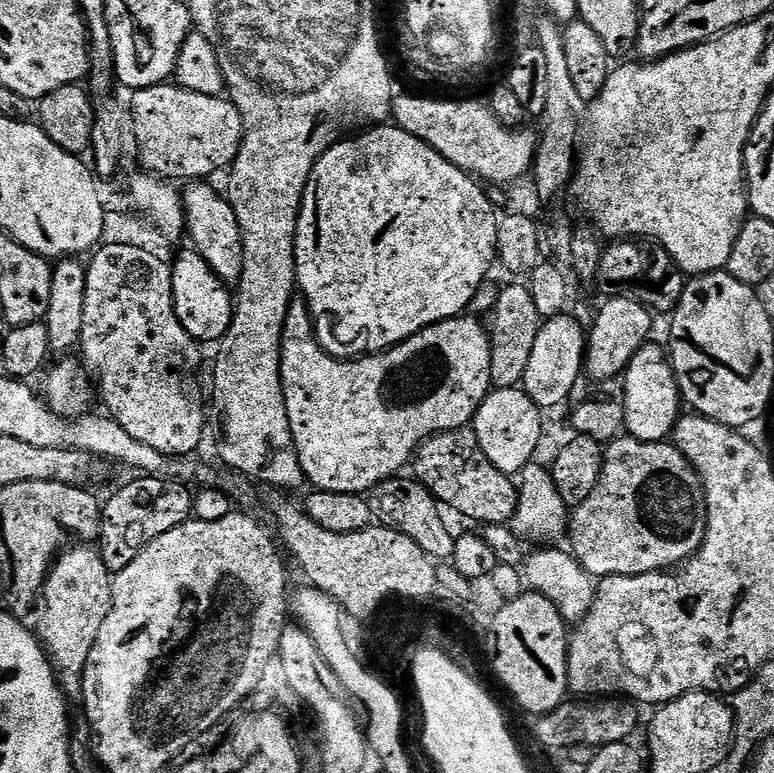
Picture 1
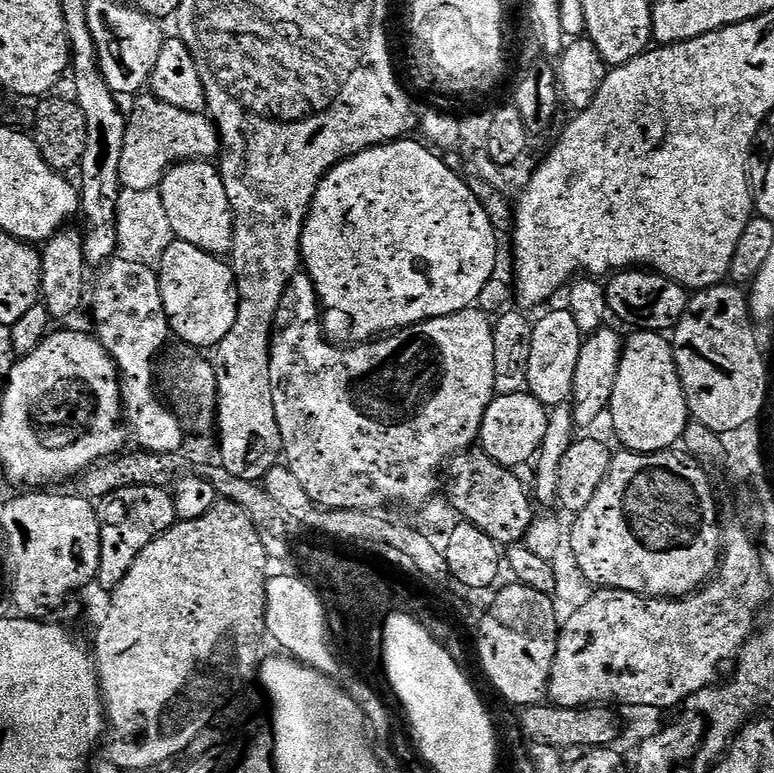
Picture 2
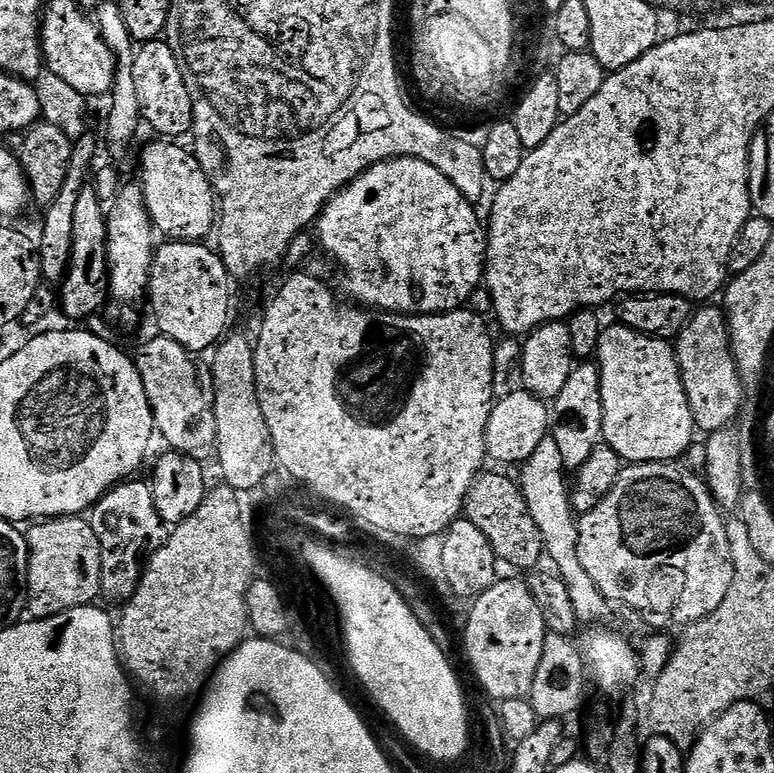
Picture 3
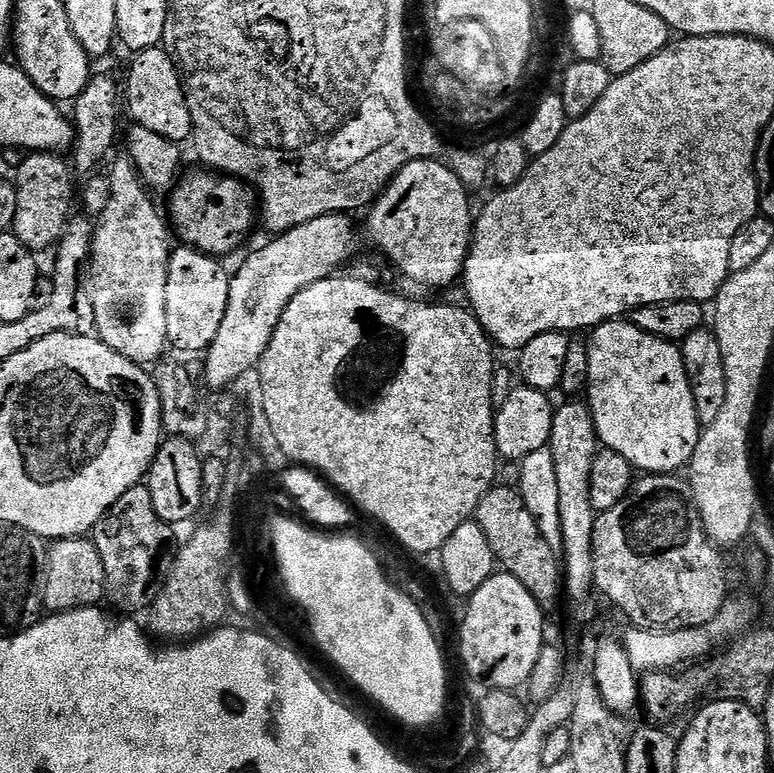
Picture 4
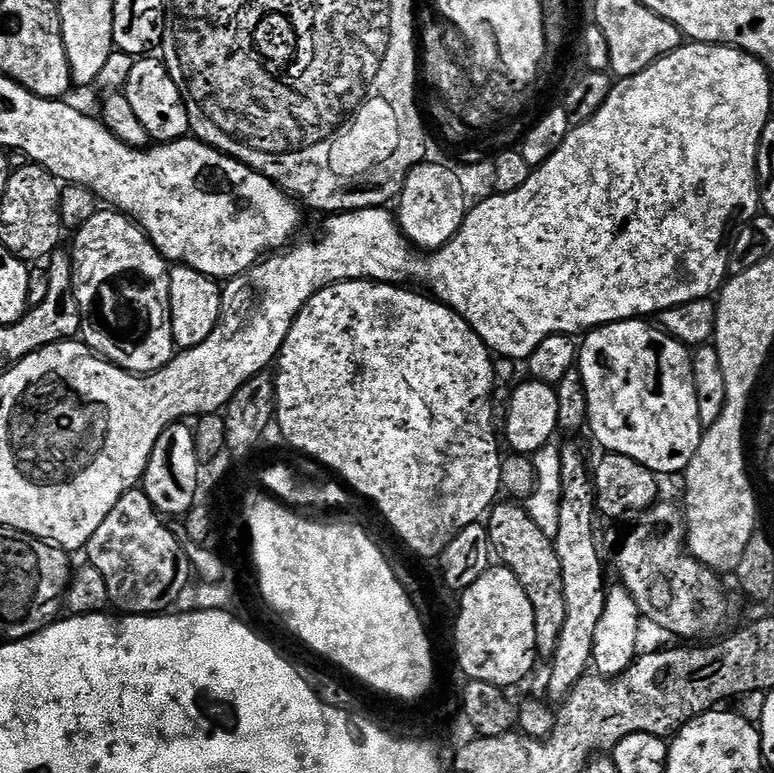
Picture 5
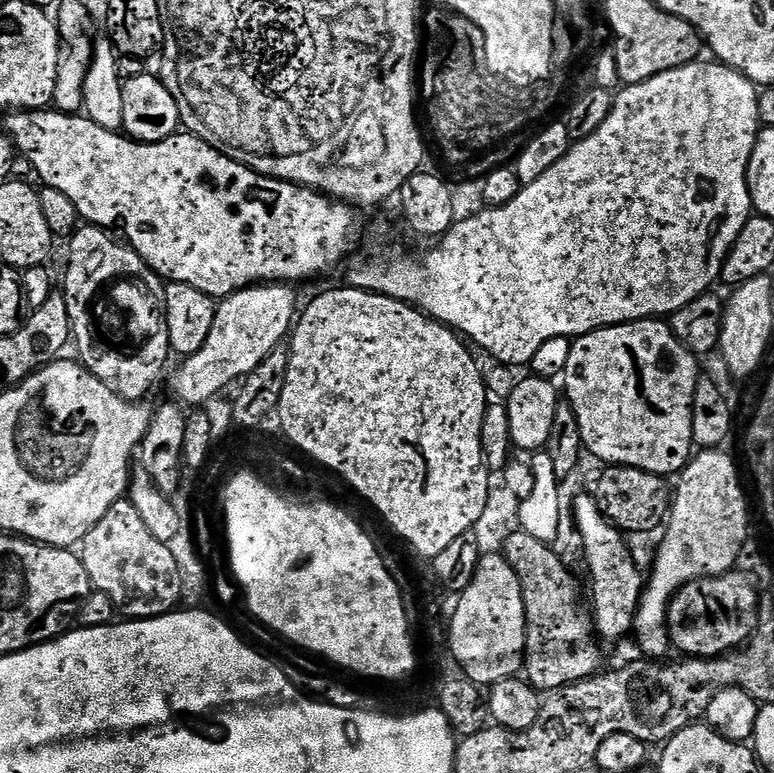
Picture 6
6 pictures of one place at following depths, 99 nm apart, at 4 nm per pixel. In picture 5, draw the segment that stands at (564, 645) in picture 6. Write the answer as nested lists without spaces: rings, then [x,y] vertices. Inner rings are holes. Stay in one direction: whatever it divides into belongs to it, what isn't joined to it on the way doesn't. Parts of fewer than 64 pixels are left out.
[[[516,502],[497,503],[487,513],[488,543],[500,555],[499,563],[509,568],[518,578],[522,590],[530,598],[536,611],[536,647],[541,653],[551,654],[556,648],[556,637],[564,621],[564,595],[562,594],[562,566],[558,562],[556,545],[546,538],[532,521],[527,507]]]

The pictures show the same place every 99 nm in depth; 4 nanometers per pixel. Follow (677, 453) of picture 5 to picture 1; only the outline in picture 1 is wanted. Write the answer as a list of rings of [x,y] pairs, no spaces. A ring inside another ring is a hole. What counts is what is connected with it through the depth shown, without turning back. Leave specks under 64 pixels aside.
[[[655,342],[643,344],[634,354],[634,358],[624,369],[622,381],[624,380],[624,398],[622,405],[624,407],[624,425],[627,435],[633,436],[636,440],[642,442],[664,442],[671,437],[673,428],[682,414],[682,397],[680,387],[676,385],[676,375],[672,373],[670,357],[663,347],[660,348]]]

